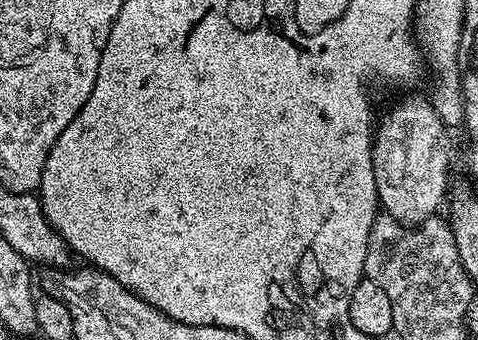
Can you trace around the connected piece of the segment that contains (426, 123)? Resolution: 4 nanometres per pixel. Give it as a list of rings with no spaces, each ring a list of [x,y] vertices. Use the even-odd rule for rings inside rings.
[[[429,99],[424,100],[404,100],[401,104],[396,104],[384,116],[384,121],[377,123],[374,128],[374,135],[372,137],[372,161],[374,162],[374,186],[376,187],[376,198],[379,207],[383,209],[387,215],[396,219],[396,223],[401,226],[415,226],[423,224],[425,220],[431,220],[437,215],[436,212],[440,208],[440,203],[445,203],[446,193],[449,191],[450,183],[448,184],[448,163],[452,160],[452,144],[448,141],[450,130],[442,122],[442,118],[438,118],[436,107]]]

